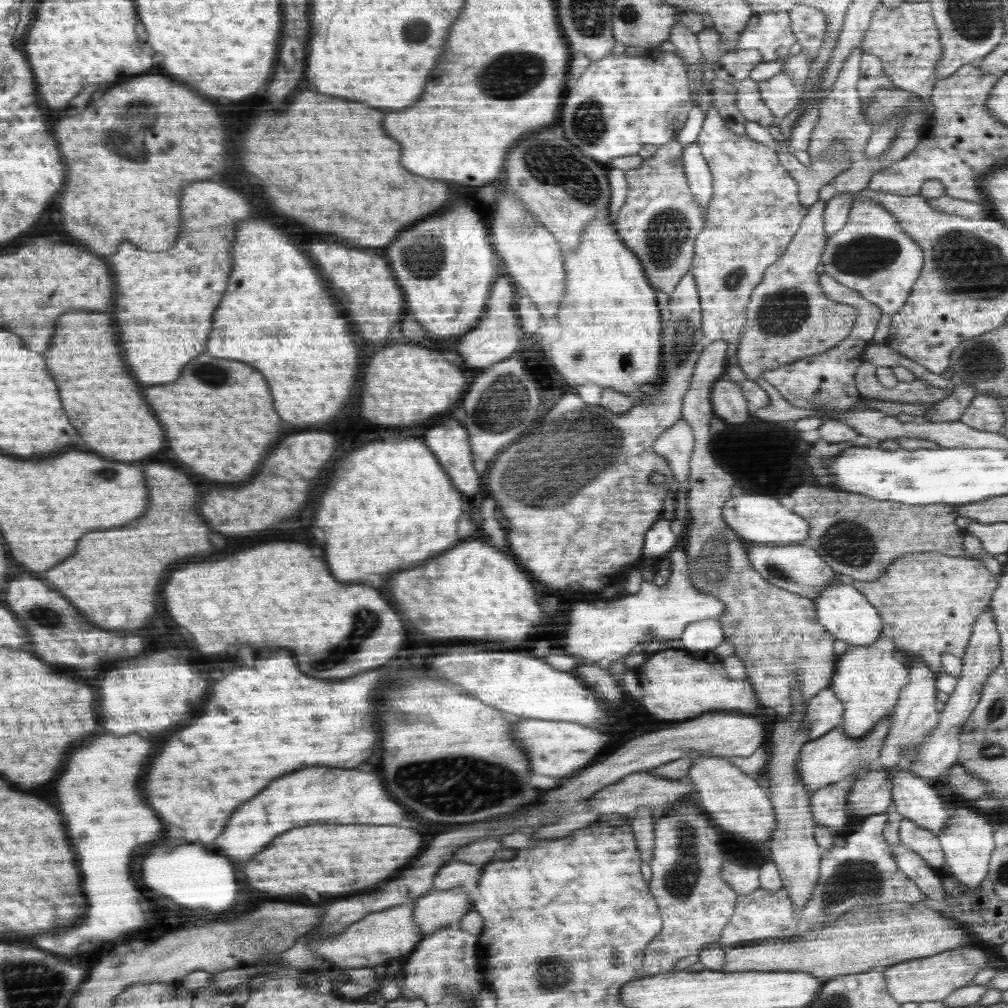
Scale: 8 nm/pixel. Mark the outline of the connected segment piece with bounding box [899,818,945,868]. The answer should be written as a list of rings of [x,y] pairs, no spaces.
[[[902,819],[899,824],[901,845],[918,854],[930,867],[943,867],[945,857],[936,834],[918,826],[913,820]]]

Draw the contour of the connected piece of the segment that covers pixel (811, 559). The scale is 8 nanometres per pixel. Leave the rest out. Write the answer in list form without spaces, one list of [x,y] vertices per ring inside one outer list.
[[[750,542],[747,546],[747,555],[751,565],[768,582],[782,587],[788,592],[804,595],[814,600],[828,585],[844,583],[850,579],[832,570],[823,558],[810,547],[800,543],[791,545],[767,545],[759,542]]]

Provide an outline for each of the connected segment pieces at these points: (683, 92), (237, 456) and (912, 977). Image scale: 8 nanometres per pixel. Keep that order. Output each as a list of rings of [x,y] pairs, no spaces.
[[[659,48],[646,51],[640,56],[627,56],[624,53],[592,61],[582,76],[576,80],[572,90],[564,99],[561,110],[564,136],[574,142],[584,154],[596,161],[608,162],[612,158],[638,154],[645,144],[666,145],[674,140],[686,122],[688,112],[693,107],[689,78],[683,59],[675,53],[664,52]]]
[[[200,354],[176,382],[152,386],[147,394],[168,430],[172,448],[210,480],[250,480],[266,456],[266,448],[280,438],[282,420],[274,412],[268,384],[260,372],[244,362]]]
[[[967,947],[944,951],[931,957],[919,958],[912,961],[904,961],[898,965],[886,967],[884,970],[884,982],[887,982],[887,990],[896,1002],[936,1002],[951,996],[956,989],[972,984],[976,975],[986,966],[986,954],[982,948]]]

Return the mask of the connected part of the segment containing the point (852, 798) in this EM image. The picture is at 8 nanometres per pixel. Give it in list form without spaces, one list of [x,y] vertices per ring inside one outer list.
[[[879,769],[878,771],[870,770],[863,777],[856,779],[853,782],[851,791],[847,794],[847,806],[852,805],[851,814],[853,816],[868,817],[873,814],[878,814],[892,807],[891,801],[891,774],[886,770]]]

